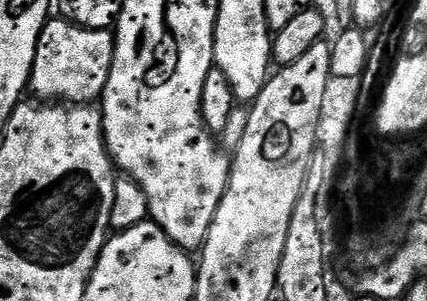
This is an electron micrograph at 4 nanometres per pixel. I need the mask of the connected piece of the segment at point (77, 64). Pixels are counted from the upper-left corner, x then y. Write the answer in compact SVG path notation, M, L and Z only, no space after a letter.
M62 17L48 18L41 29L41 37L37 41L37 49L33 57L30 90L36 91L43 101L62 101L68 105L91 105L102 96L105 85L109 81L109 69L113 65L115 37L110 30L89 29L79 27Z

